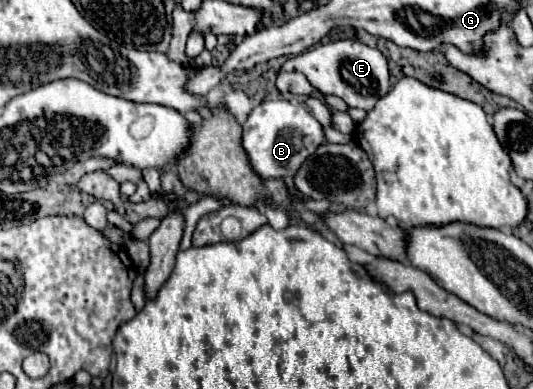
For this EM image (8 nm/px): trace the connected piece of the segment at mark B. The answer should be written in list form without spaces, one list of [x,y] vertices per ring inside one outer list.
[[[265,100],[249,114],[243,124],[243,148],[249,154],[253,170],[261,178],[295,176],[299,166],[323,144],[323,128],[303,104],[291,104],[287,100]]]

